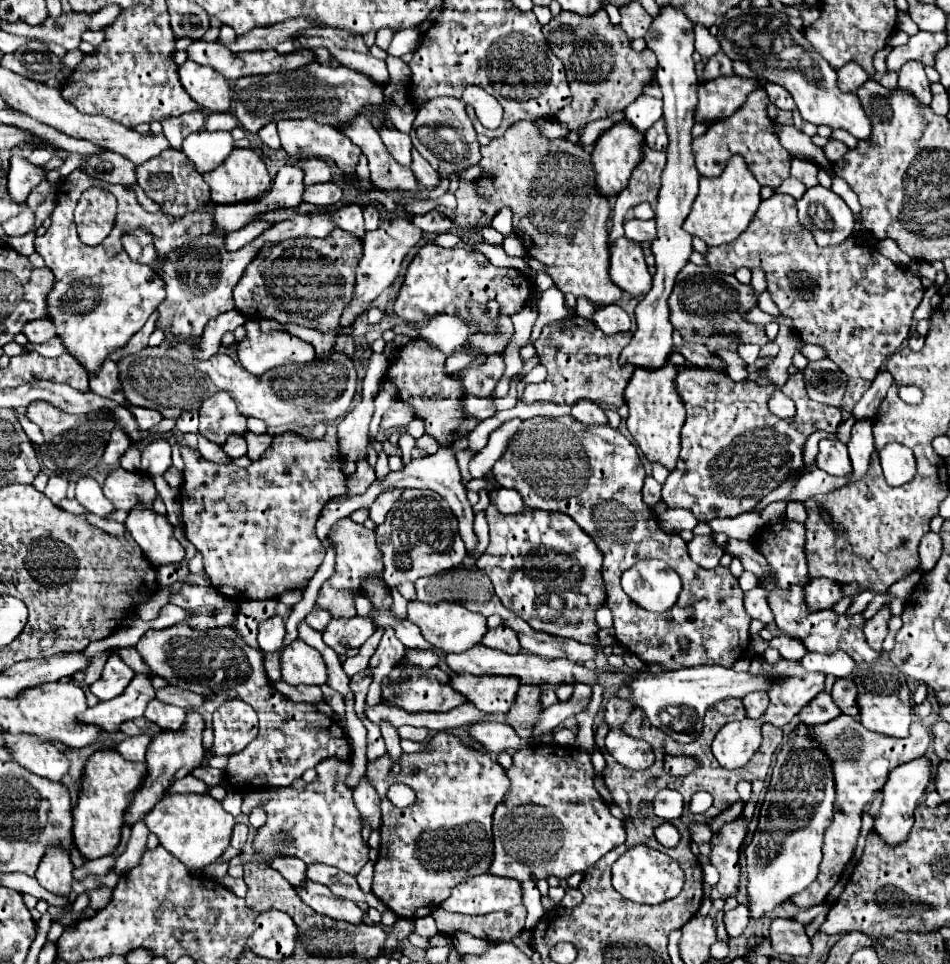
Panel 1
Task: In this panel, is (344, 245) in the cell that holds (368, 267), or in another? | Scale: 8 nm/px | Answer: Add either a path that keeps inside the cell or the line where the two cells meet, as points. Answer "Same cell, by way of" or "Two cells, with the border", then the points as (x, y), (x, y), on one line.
Two cells, with the border (340, 329), (340, 316), (354, 295), (356, 268), (358, 262), (362, 259), (362, 239)

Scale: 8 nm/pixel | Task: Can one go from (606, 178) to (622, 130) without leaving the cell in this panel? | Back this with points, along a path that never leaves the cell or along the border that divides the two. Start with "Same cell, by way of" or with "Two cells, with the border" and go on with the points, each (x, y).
Same cell, by way of (609, 171)

